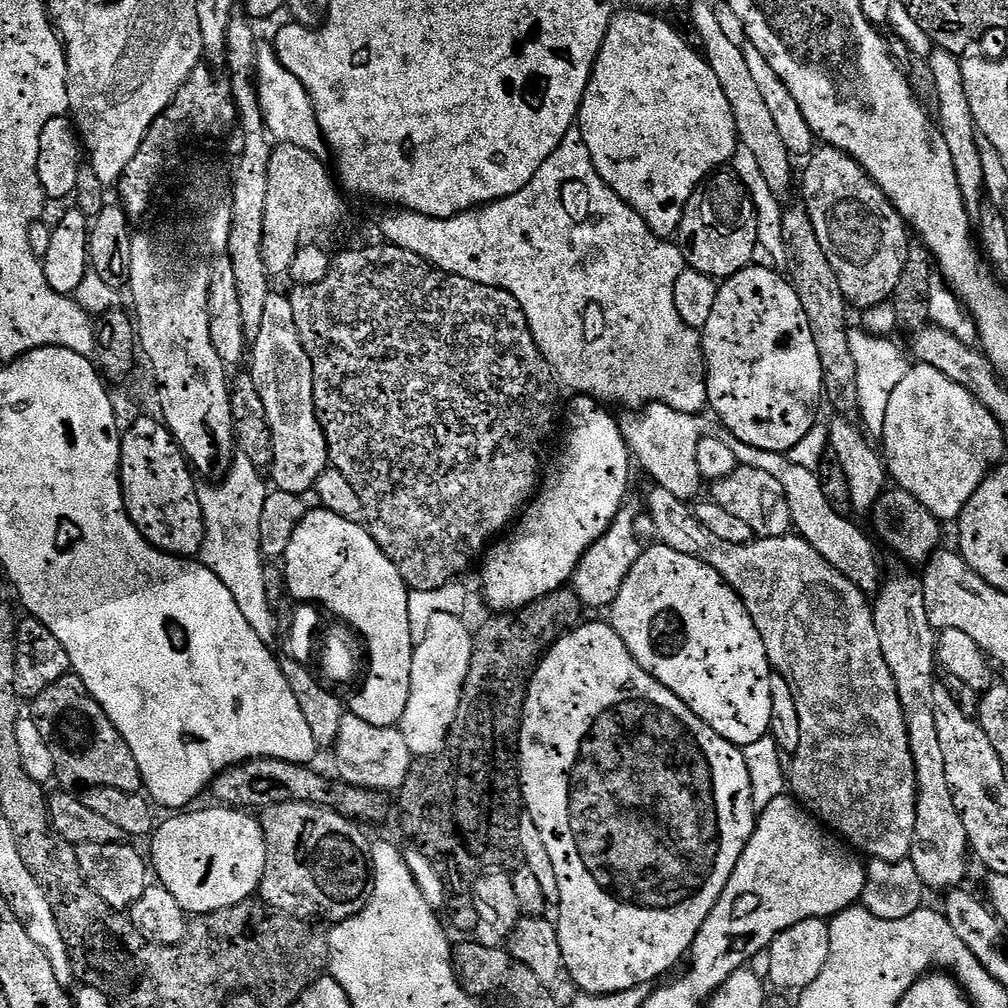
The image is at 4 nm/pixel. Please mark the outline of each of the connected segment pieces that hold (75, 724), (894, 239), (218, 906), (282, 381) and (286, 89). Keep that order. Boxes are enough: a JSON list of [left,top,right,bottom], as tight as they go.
[[30,674,144,793],[804,146,910,309],[150,806,266,916],[250,294,330,496],[256,47,330,158]]

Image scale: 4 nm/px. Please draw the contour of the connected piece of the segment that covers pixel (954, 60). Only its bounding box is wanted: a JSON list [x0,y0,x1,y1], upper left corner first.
[928,48,984,212]

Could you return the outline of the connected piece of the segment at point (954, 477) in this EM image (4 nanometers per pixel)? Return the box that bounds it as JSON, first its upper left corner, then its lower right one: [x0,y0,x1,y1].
[882,364,1006,522]

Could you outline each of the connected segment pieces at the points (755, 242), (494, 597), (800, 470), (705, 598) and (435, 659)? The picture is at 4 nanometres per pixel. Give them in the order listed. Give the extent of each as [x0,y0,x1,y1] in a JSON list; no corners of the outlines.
[[678,170,759,282],[480,394,634,613],[731,440,882,594],[610,542,774,750],[398,614,474,757]]

